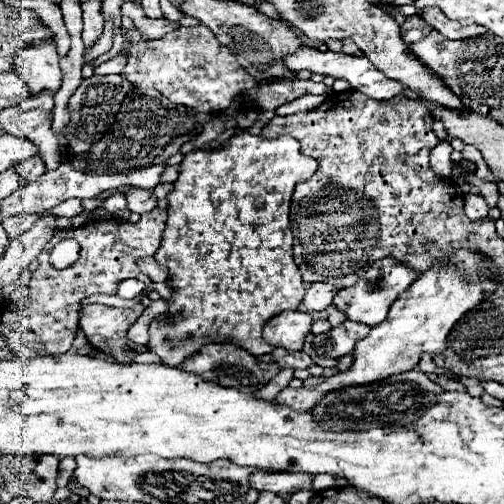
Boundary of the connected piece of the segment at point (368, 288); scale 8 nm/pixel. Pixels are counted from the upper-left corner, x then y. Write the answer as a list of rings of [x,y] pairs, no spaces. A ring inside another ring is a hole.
[[[393,258],[377,260],[369,266],[365,276],[355,286],[343,288],[343,290],[337,292],[337,296],[333,298],[333,306],[337,310],[341,310],[347,320],[361,322],[361,324],[367,324],[367,326],[377,326],[379,322],[383,322],[387,318],[387,312],[389,312],[389,306],[393,304],[393,300],[403,290],[407,290],[417,276],[419,276],[419,272],[413,272],[411,268],[403,266],[401,262],[397,262]]]

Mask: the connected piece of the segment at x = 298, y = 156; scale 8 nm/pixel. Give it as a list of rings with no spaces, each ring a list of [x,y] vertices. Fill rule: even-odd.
[[[237,132],[229,138],[227,144],[223,144],[219,148],[193,150],[193,152],[185,154],[183,162],[179,164],[179,178],[173,182],[173,190],[167,196],[169,218],[167,218],[167,226],[165,226],[165,232],[163,232],[163,242],[161,242],[157,254],[155,254],[155,260],[159,264],[167,266],[169,278],[171,278],[171,288],[173,288],[173,298],[169,300],[169,312],[173,314],[171,324],[173,322],[175,324],[167,326],[167,322],[159,318],[149,328],[151,338],[149,338],[147,346],[149,346],[149,350],[153,350],[163,360],[163,364],[179,366],[187,356],[195,354],[205,342],[225,342],[227,340],[227,342],[233,342],[233,344],[249,350],[253,356],[263,356],[263,354],[273,352],[273,346],[265,344],[265,340],[261,338],[263,324],[271,316],[277,316],[283,310],[297,310],[301,300],[303,300],[303,294],[305,294],[305,284],[301,280],[301,272],[293,262],[293,250],[291,250],[293,248],[293,234],[291,234],[291,228],[289,228],[289,204],[291,204],[293,188],[297,186],[297,182],[309,180],[313,176],[313,172],[317,172],[317,160],[305,156],[299,148],[299,142],[291,136],[279,136],[279,138],[273,138],[273,140],[265,140],[265,138],[249,134],[249,132]]]

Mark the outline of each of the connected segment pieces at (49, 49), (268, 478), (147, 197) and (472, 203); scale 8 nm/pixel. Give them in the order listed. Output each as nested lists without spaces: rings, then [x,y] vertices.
[[[55,44],[27,46],[21,48],[15,56],[19,74],[31,88],[31,96],[41,92],[55,94],[61,88],[61,70],[59,70],[59,54]]]
[[[255,470],[251,474],[251,486],[257,490],[267,490],[273,494],[287,496],[293,490],[313,490],[311,486],[313,476],[309,474],[299,474],[299,472],[265,472],[265,470]]]
[[[131,186],[125,190],[125,196],[127,196],[129,210],[137,212],[137,214],[145,214],[157,206],[157,198],[155,198],[153,190],[143,190],[143,188]]]
[[[467,194],[465,196],[465,214],[469,220],[485,218],[487,212],[489,212],[489,206],[487,206],[483,196],[479,196],[479,194]]]

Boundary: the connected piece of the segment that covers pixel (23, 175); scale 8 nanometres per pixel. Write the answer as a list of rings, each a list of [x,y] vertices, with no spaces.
[[[39,154],[39,156],[35,156],[33,160],[23,160],[21,164],[15,166],[15,170],[17,170],[21,182],[23,182],[23,184],[29,184],[29,182],[33,182],[35,178],[39,178],[47,168],[45,168],[45,164],[43,164],[43,160],[41,160],[41,154]]]

